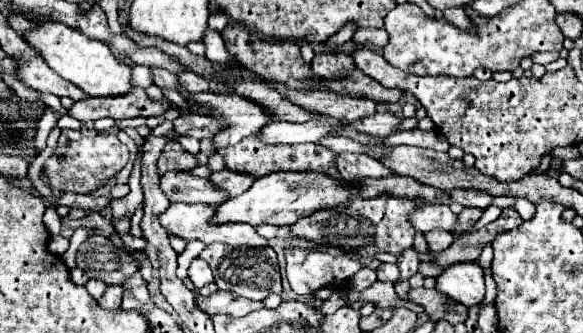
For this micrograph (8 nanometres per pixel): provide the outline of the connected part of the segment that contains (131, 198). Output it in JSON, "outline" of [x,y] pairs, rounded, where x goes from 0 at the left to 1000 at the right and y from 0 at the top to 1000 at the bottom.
{"outline":[[[237,456],[237,480],[230,492],[230,511],[223,523],[223,541],[220,541],[220,559],[223,559],[223,577],[220,589],[206,595],[206,601],[196,601],[189,613],[192,625],[192,661],[209,661],[209,655],[223,655],[233,625],[244,613],[244,565],[240,565],[240,456]]]}

